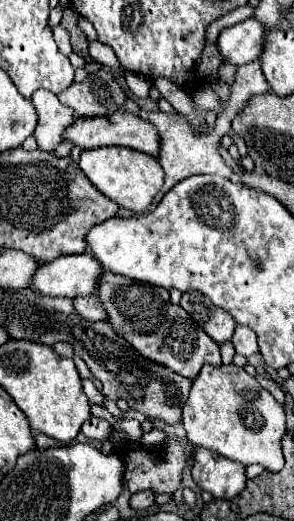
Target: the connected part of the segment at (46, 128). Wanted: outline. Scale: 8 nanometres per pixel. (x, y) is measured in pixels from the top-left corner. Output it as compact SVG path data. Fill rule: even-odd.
M37 90L31 96L31 102L39 114L33 136L37 138L41 150L51 152L63 140L65 128L75 120L75 112L69 106L63 106L59 98L47 90Z

